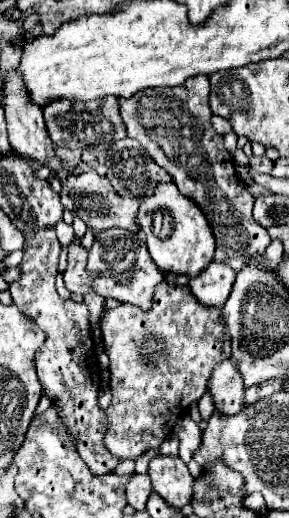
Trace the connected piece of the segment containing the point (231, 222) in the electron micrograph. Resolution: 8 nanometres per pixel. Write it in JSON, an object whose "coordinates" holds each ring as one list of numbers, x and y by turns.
{"coordinates":[[192,76,186,80,186,84,176,86,176,88,148,88,144,92,138,92,132,96,132,100,120,100,120,114,122,120,128,128,128,136,138,140,146,152,166,170,172,172,174,184,178,186,180,194,188,196,190,200,196,200,200,210,204,212,206,220,212,226,214,238,216,238,216,254,214,262,230,266,234,272,244,268,252,258,264,254,264,250,270,246,272,238,268,232,252,218,252,204,254,198,246,190,244,182,238,182,234,162,224,150,222,136,212,128,210,124,210,106,208,106,208,96,210,96,210,82,208,76]]}

